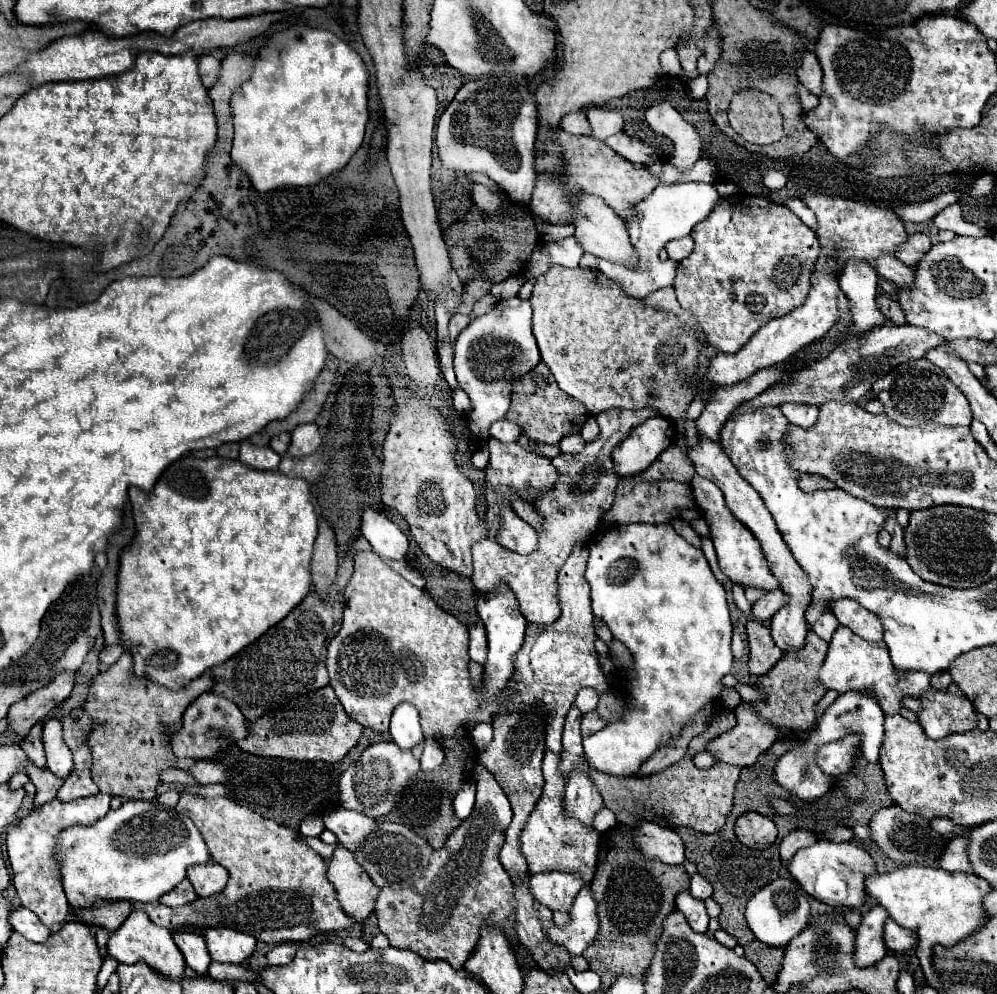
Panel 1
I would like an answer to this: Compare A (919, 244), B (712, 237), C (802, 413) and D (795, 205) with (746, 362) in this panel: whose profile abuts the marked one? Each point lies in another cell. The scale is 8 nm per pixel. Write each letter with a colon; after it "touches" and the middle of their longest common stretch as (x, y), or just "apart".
A: touches (901, 245)
B: touches (790, 310)
C: apart
D: touches (811, 210)

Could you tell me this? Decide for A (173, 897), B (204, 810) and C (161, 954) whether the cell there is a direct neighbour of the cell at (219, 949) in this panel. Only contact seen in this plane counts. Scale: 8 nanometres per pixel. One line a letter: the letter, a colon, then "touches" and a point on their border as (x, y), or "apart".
A: apart
B: touches (234, 929)
C: apart

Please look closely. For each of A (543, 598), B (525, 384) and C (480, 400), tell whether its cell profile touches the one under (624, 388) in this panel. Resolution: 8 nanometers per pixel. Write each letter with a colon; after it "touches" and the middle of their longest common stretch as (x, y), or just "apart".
A: touches (630, 409)
B: touches (564, 390)
C: touches (532, 331)

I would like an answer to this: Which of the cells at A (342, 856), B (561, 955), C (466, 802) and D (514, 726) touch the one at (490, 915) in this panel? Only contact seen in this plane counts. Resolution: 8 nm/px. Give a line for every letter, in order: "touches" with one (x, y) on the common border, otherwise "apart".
A: touches (375, 900)
B: touches (515, 914)
C: touches (474, 801)
D: touches (505, 796)

